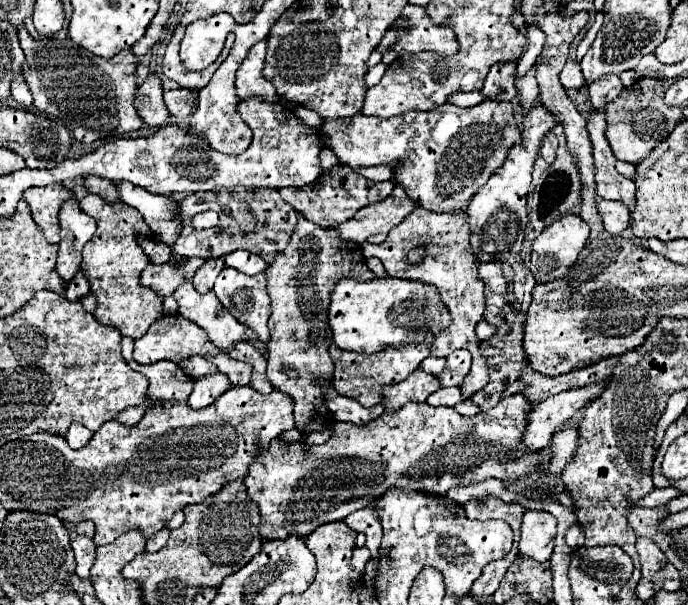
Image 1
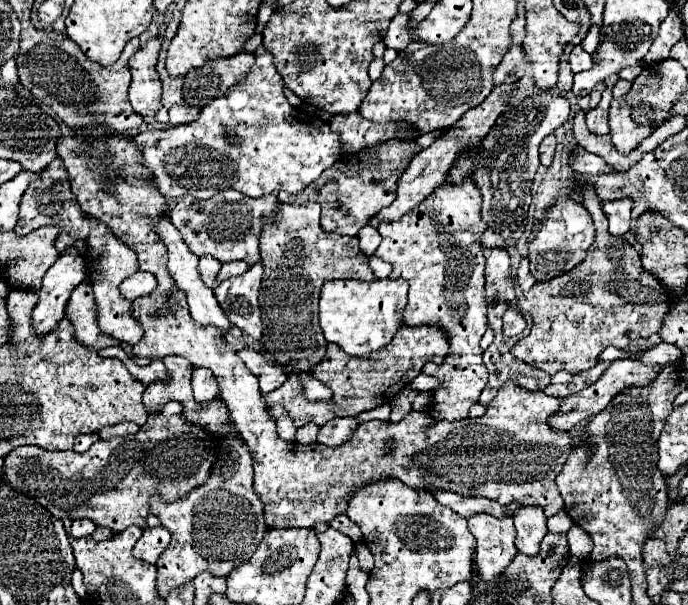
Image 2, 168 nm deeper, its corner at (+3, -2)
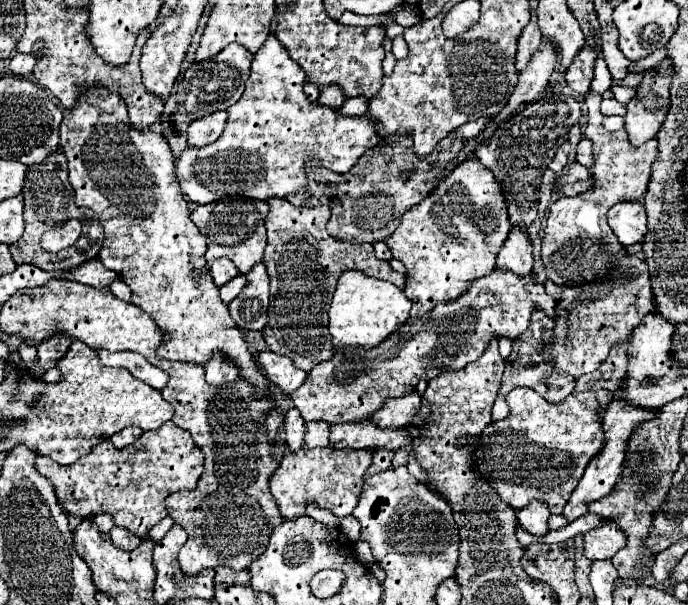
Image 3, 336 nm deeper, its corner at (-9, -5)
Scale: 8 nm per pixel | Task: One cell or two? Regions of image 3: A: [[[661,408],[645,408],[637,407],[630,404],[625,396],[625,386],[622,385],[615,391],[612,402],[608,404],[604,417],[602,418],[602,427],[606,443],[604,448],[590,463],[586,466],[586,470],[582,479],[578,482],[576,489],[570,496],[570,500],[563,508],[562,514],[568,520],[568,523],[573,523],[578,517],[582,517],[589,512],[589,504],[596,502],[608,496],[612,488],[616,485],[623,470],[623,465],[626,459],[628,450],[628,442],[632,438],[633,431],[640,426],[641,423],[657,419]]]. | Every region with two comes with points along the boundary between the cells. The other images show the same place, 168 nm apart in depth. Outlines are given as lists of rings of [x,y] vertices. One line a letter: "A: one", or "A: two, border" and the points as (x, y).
A: one

